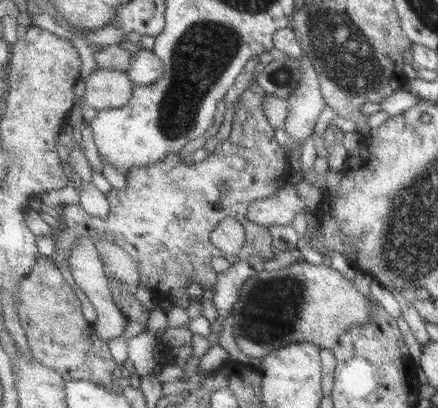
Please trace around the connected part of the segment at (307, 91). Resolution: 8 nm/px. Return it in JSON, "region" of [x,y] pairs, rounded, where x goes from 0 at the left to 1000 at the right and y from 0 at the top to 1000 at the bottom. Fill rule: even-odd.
{"region":[[[692,132],[685,145],[687,189],[655,245],[662,279],[646,309],[653,328],[680,353],[680,363],[689,363],[694,348],[717,328],[726,289],[747,260],[719,157],[703,135]]]}

